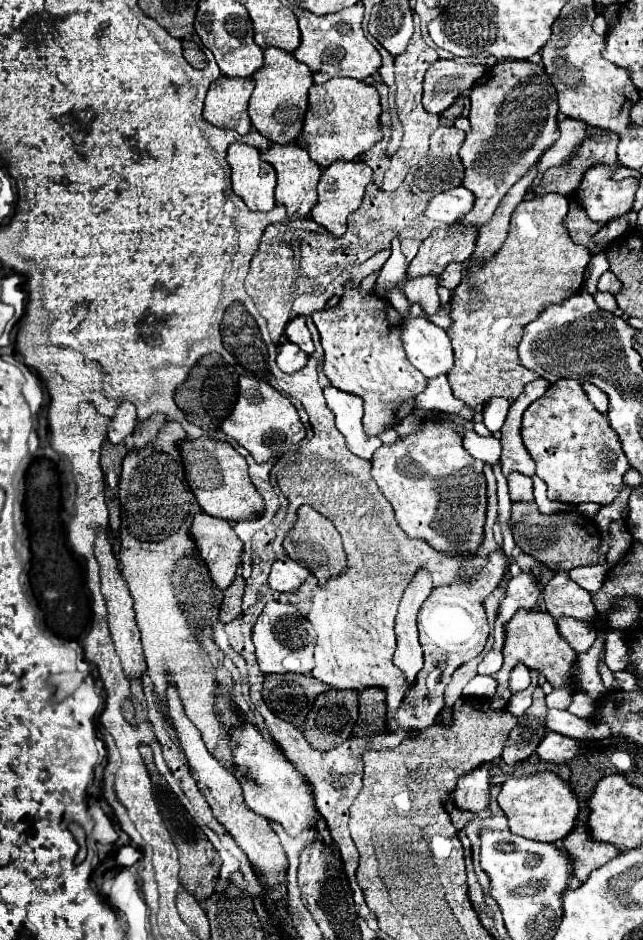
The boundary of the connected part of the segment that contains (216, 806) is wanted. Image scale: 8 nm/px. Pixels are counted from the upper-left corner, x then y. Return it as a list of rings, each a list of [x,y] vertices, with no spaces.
[[[167,677],[167,713],[165,717],[171,721],[173,725],[173,731],[175,731],[175,737],[179,741],[179,747],[183,749],[187,761],[189,761],[189,767],[191,767],[191,775],[201,791],[201,795],[205,797],[205,801],[209,803],[215,819],[227,829],[227,833],[235,839],[235,843],[239,845],[239,849],[247,855],[247,859],[251,861],[253,869],[265,879],[265,885],[269,889],[277,889],[281,893],[281,899],[287,903],[287,855],[283,851],[283,845],[277,837],[277,833],[271,829],[269,821],[247,811],[247,805],[243,801],[243,793],[241,793],[241,787],[237,783],[237,779],[233,777],[233,773],[223,767],[205,747],[205,743],[201,741],[201,733],[197,731],[197,727],[187,719],[187,715],[183,713],[183,705],[181,705],[181,699],[177,695],[177,689],[175,685],[171,683],[171,679]]]

